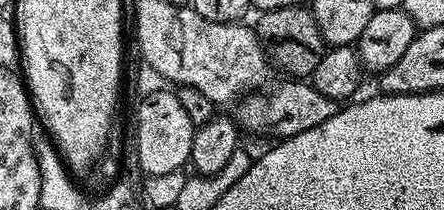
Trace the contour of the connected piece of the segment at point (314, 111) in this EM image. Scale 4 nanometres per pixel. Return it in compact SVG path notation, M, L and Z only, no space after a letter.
M294 78L286 83L290 84L282 84L271 92L262 90L257 94L247 94L237 101L236 123L243 133L255 132L258 136L274 136L273 138L295 136L328 122L328 118L340 111L339 101L320 94L305 79Z

